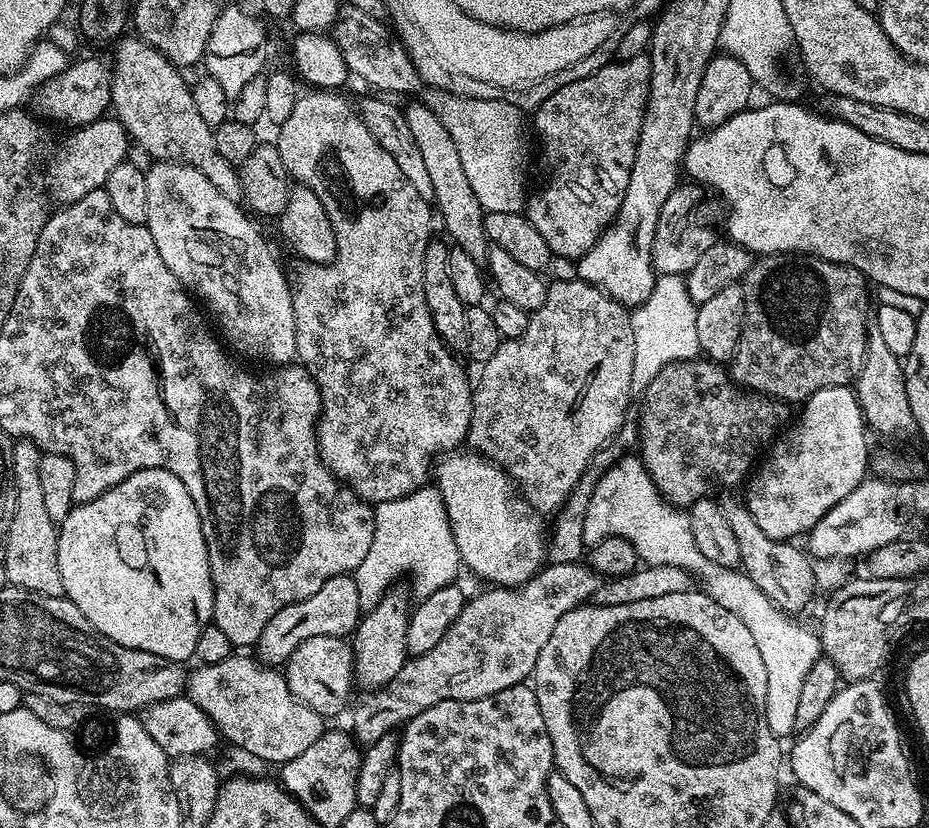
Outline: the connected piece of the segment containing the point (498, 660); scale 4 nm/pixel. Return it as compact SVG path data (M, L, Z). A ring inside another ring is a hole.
M556 563L545 565L521 587L494 586L473 599L471 597L455 619L454 625L450 626L450 630L434 649L427 654L411 657L397 677L392 678L386 686L371 691L367 695L369 697L357 706L352 716L353 737L367 746L378 738L393 733L438 702L474 701L523 683L531 677L538 655L543 646L546 646L546 641L554 632L559 619L570 610L586 604L602 583L603 579L585 563Z

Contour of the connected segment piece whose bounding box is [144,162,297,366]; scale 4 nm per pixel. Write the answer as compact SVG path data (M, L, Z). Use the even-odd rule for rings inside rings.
M156 162L151 166L153 168L149 167L144 173L147 226L154 243L158 245L158 254L162 254L162 262L174 270L189 292L208 303L207 311L212 311L220 319L229 345L232 343L248 356L261 356L272 366L293 363L297 359L296 327L290 280L284 277L263 234L252 225L253 217L243 207L240 209L237 201L226 198L226 194L222 194L222 190L218 190L218 186L214 186L214 182L210 182L210 178L206 178L206 174L194 165Z

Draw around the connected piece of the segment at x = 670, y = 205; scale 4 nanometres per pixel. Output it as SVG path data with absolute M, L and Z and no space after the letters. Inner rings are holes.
M684 182L672 191L666 202L662 202L652 246L652 264L659 275L686 274L694 266L694 262L698 262L698 258L706 254L712 244L717 243L718 236L712 233L711 226L700 221L699 191L701 189L695 183Z

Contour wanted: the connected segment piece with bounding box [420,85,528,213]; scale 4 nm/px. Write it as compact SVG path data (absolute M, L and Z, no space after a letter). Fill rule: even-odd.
M427 85L421 91L420 99L434 110L454 139L454 146L457 147L462 166L465 167L466 178L484 211L523 211L526 204L524 186L528 166L523 109L501 98L478 99L476 96L462 96L432 85Z

